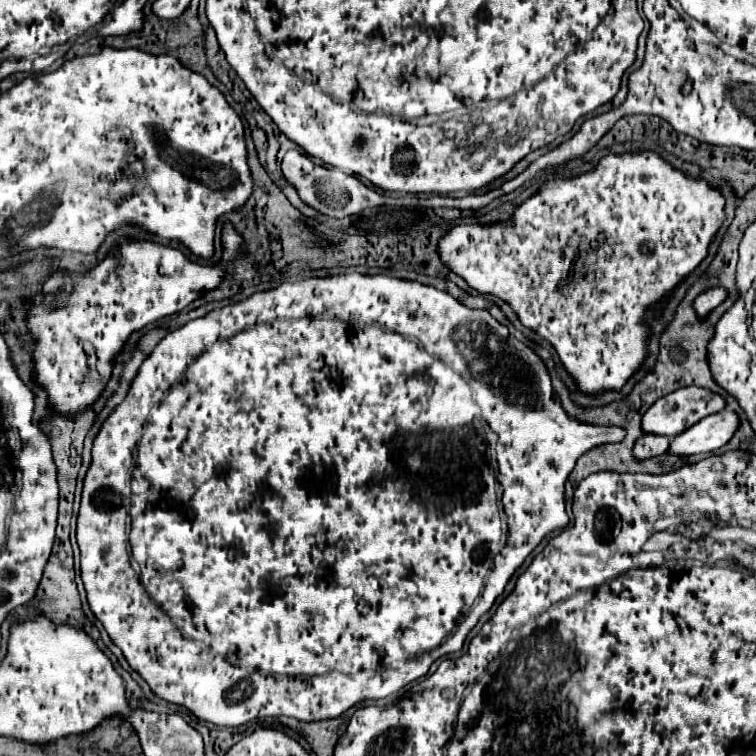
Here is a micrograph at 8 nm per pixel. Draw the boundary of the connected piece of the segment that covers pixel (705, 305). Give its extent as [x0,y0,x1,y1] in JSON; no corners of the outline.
[695,288,727,316]

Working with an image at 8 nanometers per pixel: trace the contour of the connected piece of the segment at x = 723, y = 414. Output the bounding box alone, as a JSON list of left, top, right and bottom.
[669,410,739,456]

